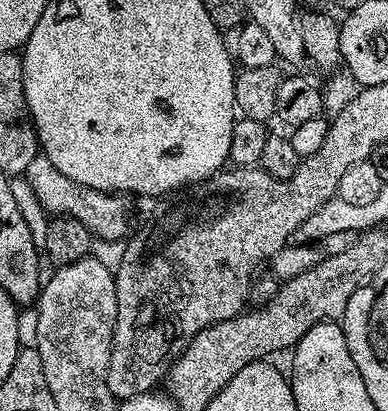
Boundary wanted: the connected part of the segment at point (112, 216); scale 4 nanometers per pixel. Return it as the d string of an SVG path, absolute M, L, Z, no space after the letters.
M40 152L35 156L35 160L31 160L31 164L27 164L23 177L30 182L32 191L39 198L39 204L49 216L64 216L79 220L79 224L83 224L93 233L94 239L125 240L130 237L129 225L133 222L133 206L129 203L132 201L126 195L110 194L104 190L75 184L75 180L71 180L71 176L63 176L63 172L59 172L59 168L55 168L55 164L51 164L51 160L47 160L47 156Z

